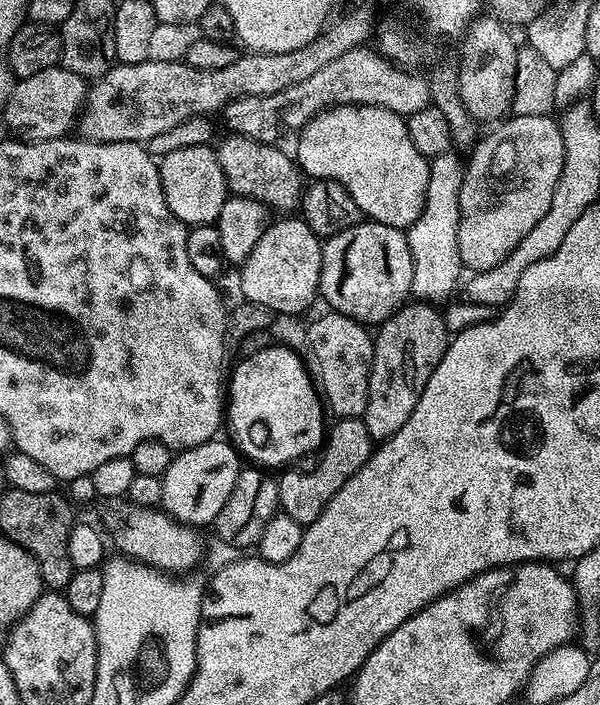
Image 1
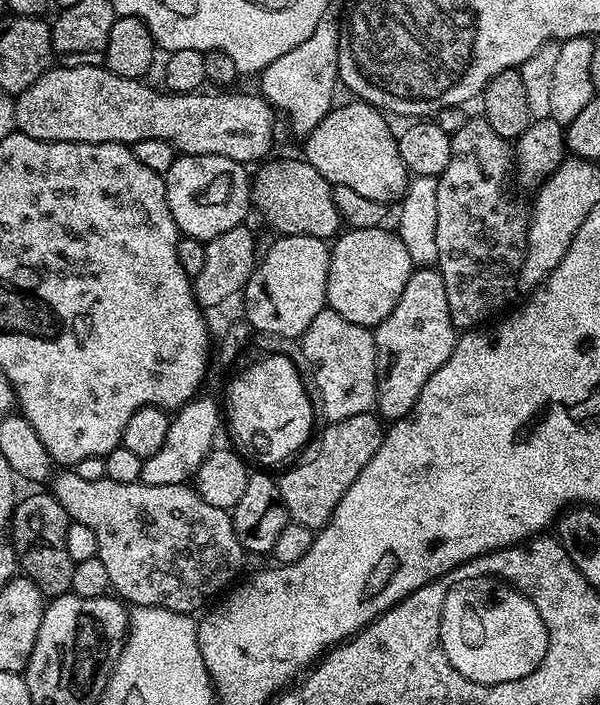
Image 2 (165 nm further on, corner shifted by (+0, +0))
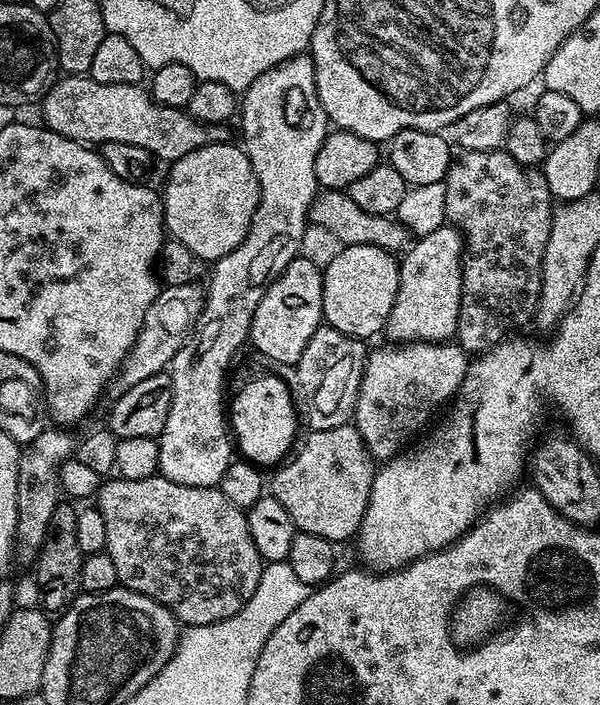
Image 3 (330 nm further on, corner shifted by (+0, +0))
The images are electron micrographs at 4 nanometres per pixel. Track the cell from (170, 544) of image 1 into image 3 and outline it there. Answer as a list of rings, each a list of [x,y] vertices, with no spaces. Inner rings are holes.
[[[159,474],[141,480],[108,478],[101,483],[94,506],[106,522],[106,550],[114,558],[120,584],[169,608],[181,625],[209,624],[230,618],[258,590],[265,561],[260,559],[254,538],[250,538],[245,509],[234,506],[218,486],[182,486]]]

